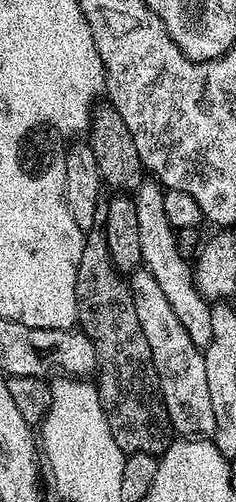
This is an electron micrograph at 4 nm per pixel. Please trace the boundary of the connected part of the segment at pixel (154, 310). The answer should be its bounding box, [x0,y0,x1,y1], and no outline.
[130,269,214,437]

